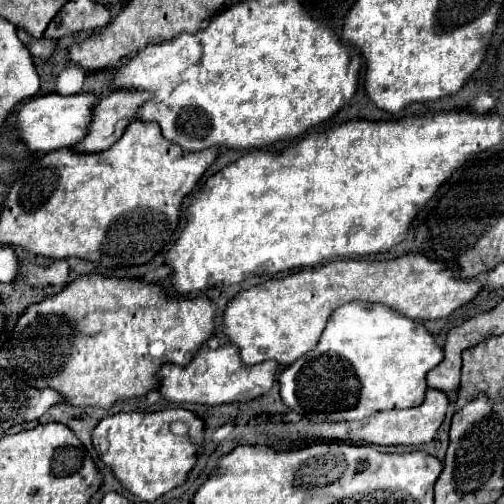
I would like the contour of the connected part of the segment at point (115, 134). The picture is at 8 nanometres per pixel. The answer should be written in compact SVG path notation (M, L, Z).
M123 90L101 98L93 110L91 130L75 146L75 150L85 154L107 150L123 136L125 128L133 122L133 114L137 114L137 106L141 106L141 102L147 100L149 94L127 94Z

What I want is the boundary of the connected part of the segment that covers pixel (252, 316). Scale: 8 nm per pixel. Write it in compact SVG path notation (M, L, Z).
M407 254L385 262L333 260L239 292L225 310L223 330L239 346L245 364L277 360L281 366L289 366L317 346L329 314L351 300L379 302L397 308L413 320L433 320L445 318L453 310L469 304L479 292L481 282L459 280L445 262L429 260L421 254Z

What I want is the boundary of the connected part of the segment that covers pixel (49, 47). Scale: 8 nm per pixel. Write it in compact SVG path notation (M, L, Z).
M19 30L17 34L19 34L19 40L27 46L27 50L29 50L33 56L49 58L49 56L55 52L55 48L57 48L55 40L47 40L47 38L33 38L33 36L29 36L25 30Z

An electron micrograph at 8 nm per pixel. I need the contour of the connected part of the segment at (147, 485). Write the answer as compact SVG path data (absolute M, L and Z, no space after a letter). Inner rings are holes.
M185 408L159 412L119 412L105 416L93 430L93 446L101 460L111 466L125 490L137 500L153 502L169 490L185 484L203 448L205 422Z

